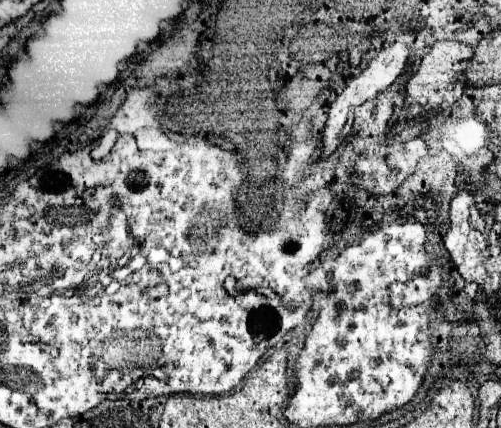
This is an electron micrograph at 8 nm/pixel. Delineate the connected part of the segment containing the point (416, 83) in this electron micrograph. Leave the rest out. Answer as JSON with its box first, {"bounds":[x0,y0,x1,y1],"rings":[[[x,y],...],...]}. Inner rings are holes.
{"bounds":[406,41,474,111],"rings":[[[436,41],[430,53],[422,59],[416,75],[412,75],[412,79],[406,85],[406,107],[410,107],[412,103],[418,103],[424,111],[450,107],[456,99],[460,99],[462,89],[466,85],[462,77],[454,71],[454,63],[468,61],[472,55],[474,55],[474,49],[462,41]]]}

